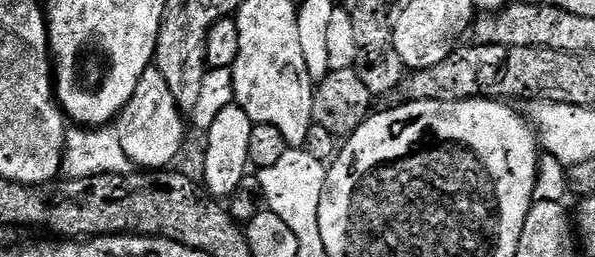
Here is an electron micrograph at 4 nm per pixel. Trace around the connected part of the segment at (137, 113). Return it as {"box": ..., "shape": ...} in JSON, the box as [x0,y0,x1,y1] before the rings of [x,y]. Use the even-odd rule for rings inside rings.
{"box":[119,68,184,170],"shape":[[[147,68],[137,82],[137,90],[133,90],[133,98],[129,98],[121,113],[124,122],[119,132],[119,141],[132,165],[139,170],[163,170],[179,156],[183,148],[184,113],[177,106],[177,98],[173,98],[173,90],[165,83],[158,68]]]}

